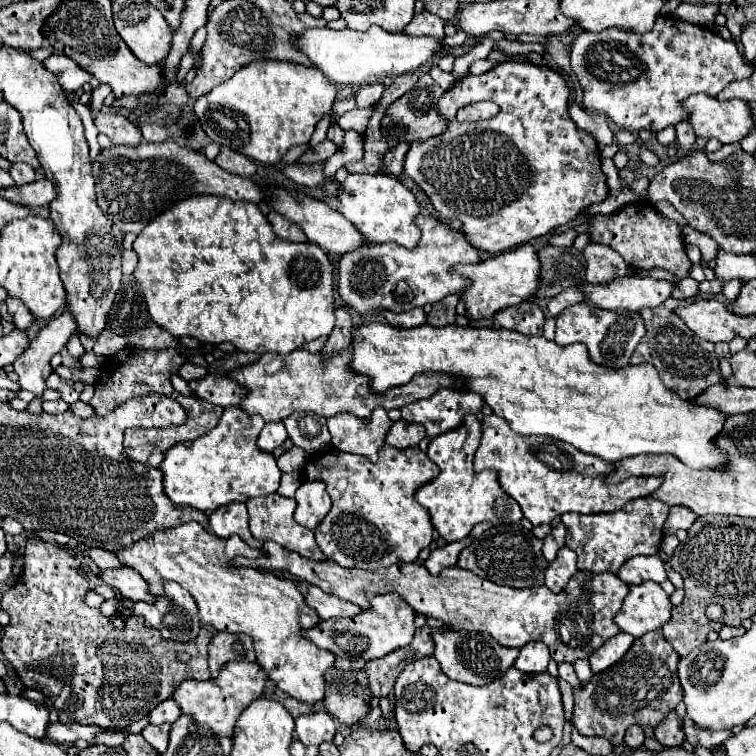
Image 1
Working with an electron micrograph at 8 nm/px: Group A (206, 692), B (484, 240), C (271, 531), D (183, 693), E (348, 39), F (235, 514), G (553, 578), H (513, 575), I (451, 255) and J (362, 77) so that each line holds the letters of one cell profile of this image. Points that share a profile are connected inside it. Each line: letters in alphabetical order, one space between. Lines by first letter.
A D
B
C
E J
F
G
H
I

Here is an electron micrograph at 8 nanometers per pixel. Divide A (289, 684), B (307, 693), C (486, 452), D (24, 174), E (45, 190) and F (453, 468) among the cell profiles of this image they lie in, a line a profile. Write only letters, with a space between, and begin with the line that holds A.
A B
C
D
E
F

